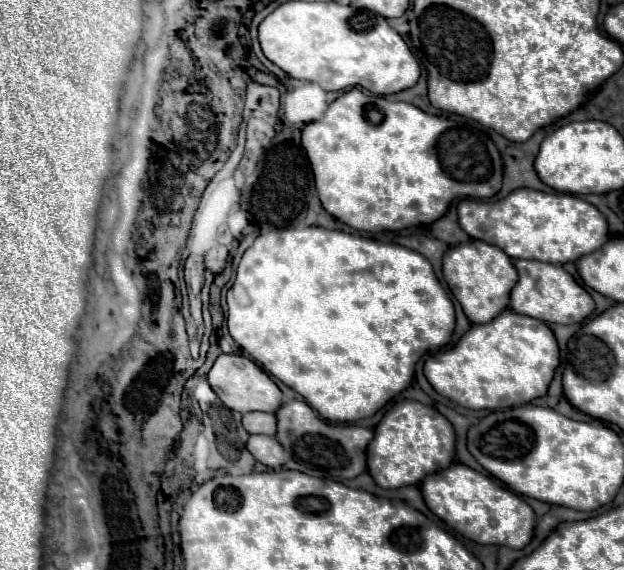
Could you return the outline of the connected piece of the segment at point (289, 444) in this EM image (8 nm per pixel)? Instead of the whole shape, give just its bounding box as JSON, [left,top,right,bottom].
[276,400,374,480]

